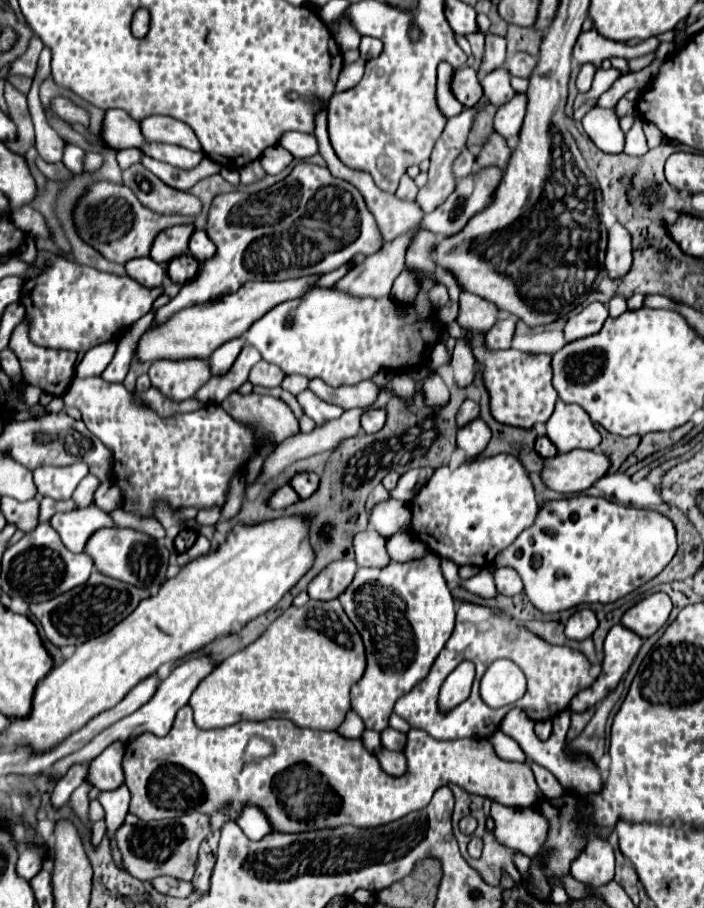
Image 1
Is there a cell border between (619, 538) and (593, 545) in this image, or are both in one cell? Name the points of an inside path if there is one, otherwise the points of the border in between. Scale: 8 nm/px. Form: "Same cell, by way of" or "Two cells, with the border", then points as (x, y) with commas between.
Same cell, by way of (605, 541)

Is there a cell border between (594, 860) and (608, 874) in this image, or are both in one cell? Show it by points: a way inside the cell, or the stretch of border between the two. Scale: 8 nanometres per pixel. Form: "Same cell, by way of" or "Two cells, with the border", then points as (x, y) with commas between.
Same cell, by way of (605, 864)

